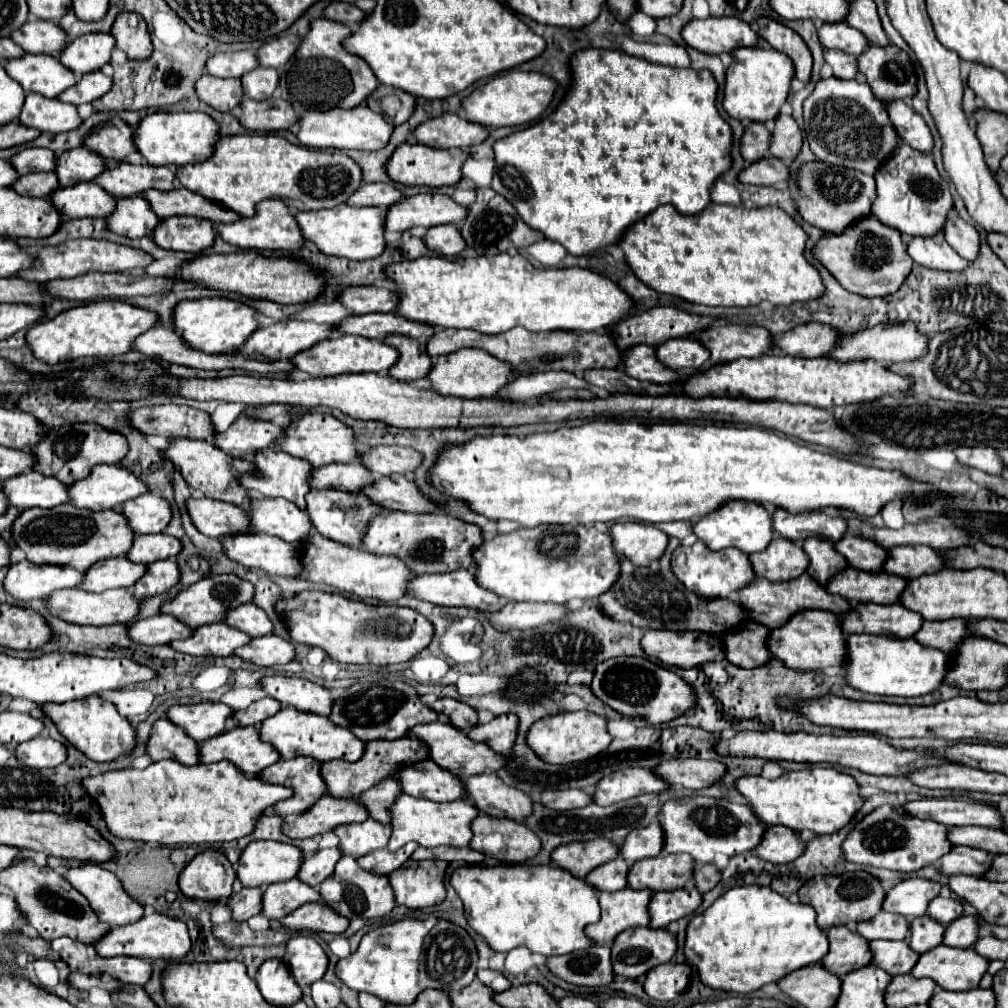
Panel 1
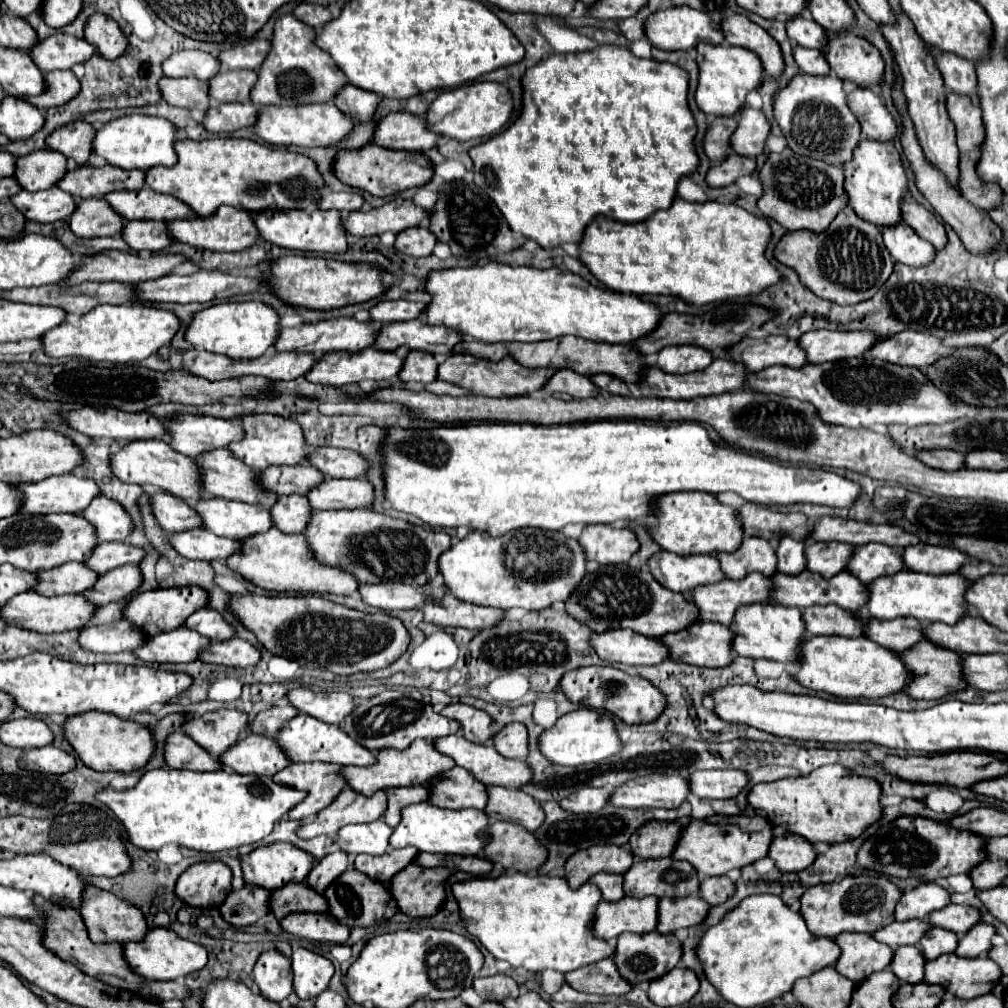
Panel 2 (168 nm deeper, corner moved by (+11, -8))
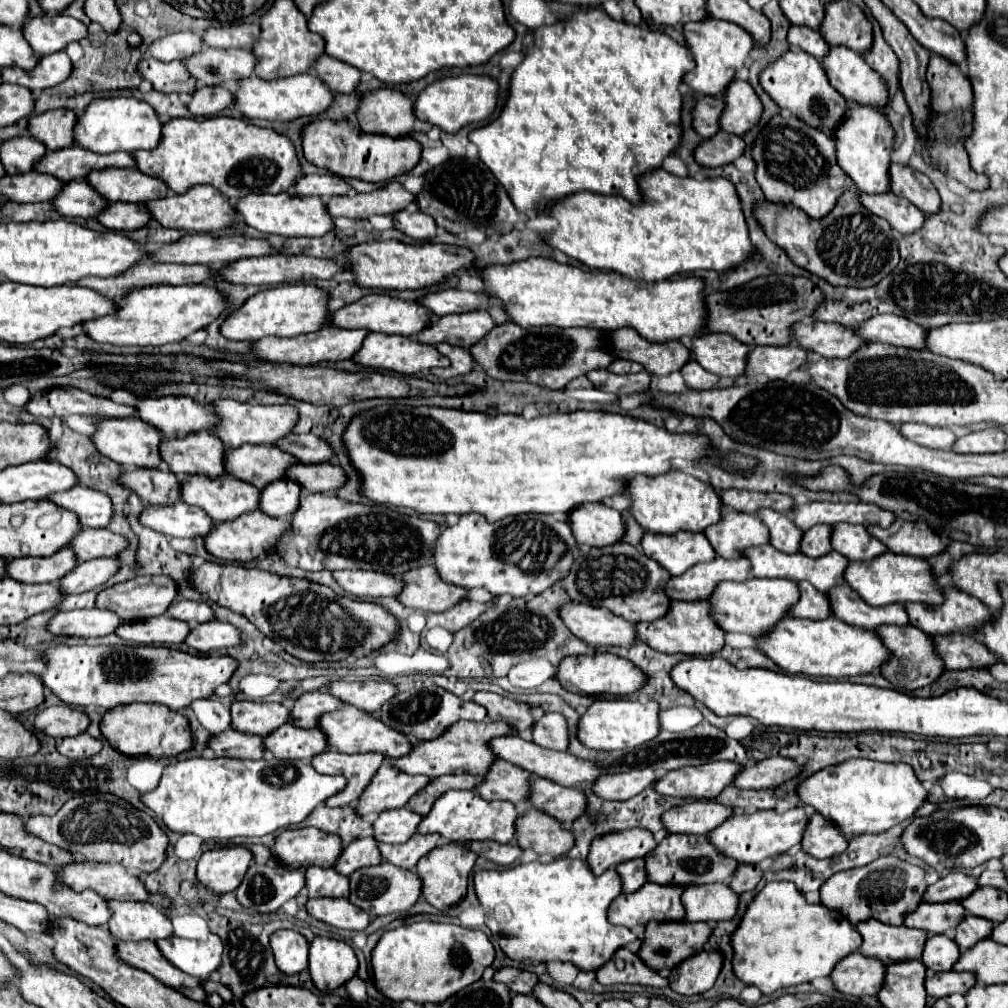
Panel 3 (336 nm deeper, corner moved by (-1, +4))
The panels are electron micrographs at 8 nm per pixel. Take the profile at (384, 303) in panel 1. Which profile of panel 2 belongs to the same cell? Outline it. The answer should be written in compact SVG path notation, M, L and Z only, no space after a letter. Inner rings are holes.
M382 301L374 305L368 313L372 321L378 323L394 323L394 321L410 321L420 319L420 307L424 303L412 303L412 301Z

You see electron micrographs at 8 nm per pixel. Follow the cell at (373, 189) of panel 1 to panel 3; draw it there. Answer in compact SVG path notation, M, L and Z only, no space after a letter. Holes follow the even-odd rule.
M302 175L292 187L296 195L318 195L324 199L352 193L352 187L338 175Z

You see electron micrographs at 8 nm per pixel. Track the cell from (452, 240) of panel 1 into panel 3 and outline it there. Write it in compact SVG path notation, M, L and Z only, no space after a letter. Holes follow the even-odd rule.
M406 209L394 213L394 229L412 237L414 241L428 241L436 235L436 223L432 217L416 211L408 213Z

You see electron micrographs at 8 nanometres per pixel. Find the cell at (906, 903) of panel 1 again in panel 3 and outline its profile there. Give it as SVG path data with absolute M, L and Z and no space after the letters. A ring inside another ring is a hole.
M954 871L950 875L946 875L944 879L940 879L938 883L930 885L928 891L924 893L924 901L962 901L966 899L970 893L974 893L978 889L978 879L972 875L966 875L962 871Z

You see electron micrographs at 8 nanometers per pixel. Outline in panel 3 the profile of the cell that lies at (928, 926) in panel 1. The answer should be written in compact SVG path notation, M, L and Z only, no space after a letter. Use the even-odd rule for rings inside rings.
M966 915L962 919L962 923L958 925L958 935L956 935L956 943L962 951L970 949L972 945L976 945L980 939L988 939L992 935L994 923L990 923L988 919L976 917L976 915Z

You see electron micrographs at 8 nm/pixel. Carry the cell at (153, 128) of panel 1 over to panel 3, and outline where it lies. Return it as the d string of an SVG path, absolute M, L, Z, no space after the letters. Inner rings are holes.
M102 97L94 99L74 125L74 143L86 151L94 153L114 153L114 151L136 151L156 147L160 141L162 123L148 103L128 97Z

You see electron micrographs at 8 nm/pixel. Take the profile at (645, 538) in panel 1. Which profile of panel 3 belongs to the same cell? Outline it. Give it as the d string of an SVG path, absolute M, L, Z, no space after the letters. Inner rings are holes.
M584 503L568 513L568 523L578 543L606 547L622 539L626 527L622 515L604 503Z

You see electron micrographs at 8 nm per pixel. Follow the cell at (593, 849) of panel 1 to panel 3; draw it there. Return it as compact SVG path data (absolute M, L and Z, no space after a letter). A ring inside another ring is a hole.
M628 829L612 835L602 835L592 841L592 851L588 855L588 865L594 875L602 875L606 869L618 863L644 857L656 849L656 841L650 831Z

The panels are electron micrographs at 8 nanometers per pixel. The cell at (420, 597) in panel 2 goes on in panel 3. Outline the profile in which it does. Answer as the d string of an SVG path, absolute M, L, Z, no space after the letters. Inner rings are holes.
M346 569L334 571L332 577L348 595L354 597L390 597L400 591L400 583L396 583L396 579L376 571Z

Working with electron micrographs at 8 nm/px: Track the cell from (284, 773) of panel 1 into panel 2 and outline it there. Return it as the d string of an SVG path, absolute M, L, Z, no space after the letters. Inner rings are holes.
M290 763L282 771L278 771L272 781L296 787L300 791L306 791L306 799L300 801L296 807L288 811L290 819L308 819L314 817L318 811L322 811L336 795L346 787L344 779L338 775L340 765L332 763Z

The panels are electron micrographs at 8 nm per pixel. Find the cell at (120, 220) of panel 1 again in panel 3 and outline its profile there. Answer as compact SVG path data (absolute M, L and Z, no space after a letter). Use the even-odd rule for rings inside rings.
M76 179L62 185L52 205L62 217L96 217L104 209L106 201L92 191L84 179Z

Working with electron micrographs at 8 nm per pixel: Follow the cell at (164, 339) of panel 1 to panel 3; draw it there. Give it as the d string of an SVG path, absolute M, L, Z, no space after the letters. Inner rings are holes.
M334 325L324 327L324 331L298 335L298 337L264 337L254 343L254 351L260 359L272 361L272 363L296 363L296 365L308 365L308 363L320 363L320 361L340 361L340 359L352 359L366 339L370 331L368 329L340 329Z

